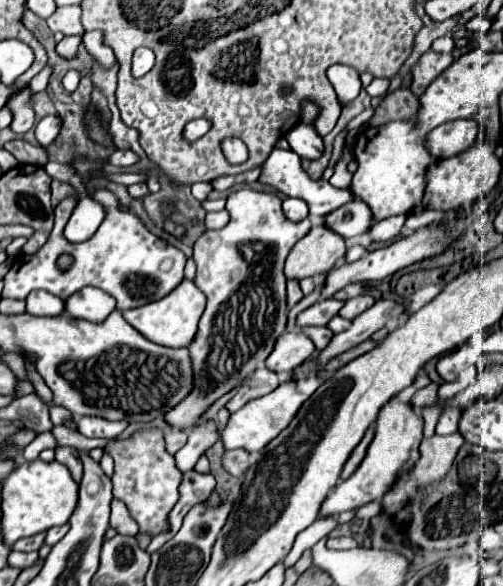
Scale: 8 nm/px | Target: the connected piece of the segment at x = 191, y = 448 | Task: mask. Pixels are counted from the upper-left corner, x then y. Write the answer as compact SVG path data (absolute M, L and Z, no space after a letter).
M209 418L203 424L199 424L197 428L191 430L187 444L175 454L177 460L177 468L181 472L193 470L193 466L197 464L197 460L219 440L219 428L217 428L217 420Z

